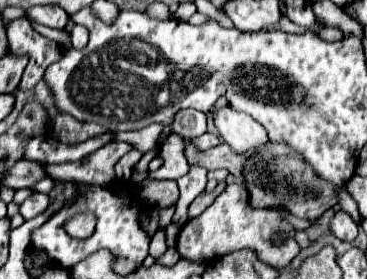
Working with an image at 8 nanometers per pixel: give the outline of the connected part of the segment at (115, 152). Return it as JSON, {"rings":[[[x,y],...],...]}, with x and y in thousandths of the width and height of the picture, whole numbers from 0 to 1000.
{"rings":[[[292,513],[275,534],[264,534],[259,548],[248,548],[248,563],[221,591],[210,584],[172,584],[172,591],[123,591],[128,627],[144,642],[166,642],[166,649],[232,649],[248,663],[281,663],[281,670],[302,670],[319,656],[308,591],[362,534],[357,513]]]}

